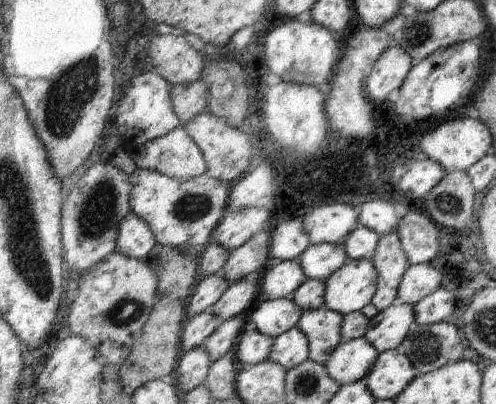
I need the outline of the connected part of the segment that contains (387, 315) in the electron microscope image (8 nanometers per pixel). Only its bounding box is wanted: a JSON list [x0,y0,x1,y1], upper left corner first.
[364,303,415,353]

